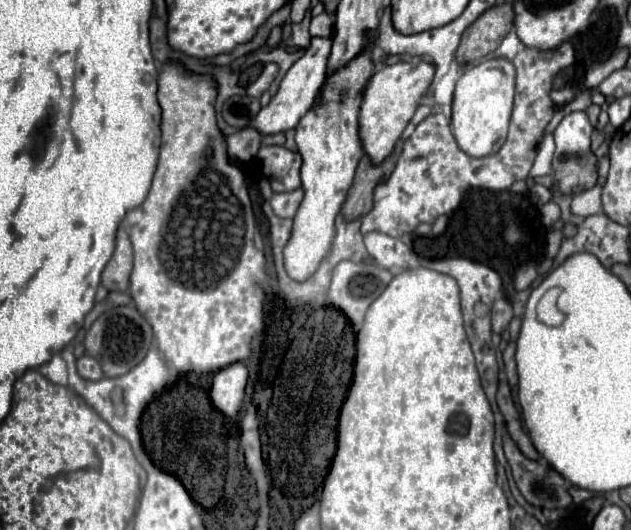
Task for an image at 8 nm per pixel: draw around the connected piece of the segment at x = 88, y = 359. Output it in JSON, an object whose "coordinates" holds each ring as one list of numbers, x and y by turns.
{"coordinates":[[84,354,82,358,78,358,78,374,86,380,100,380,104,374,102,374,102,368,100,368,100,362,96,362,96,358]]}

